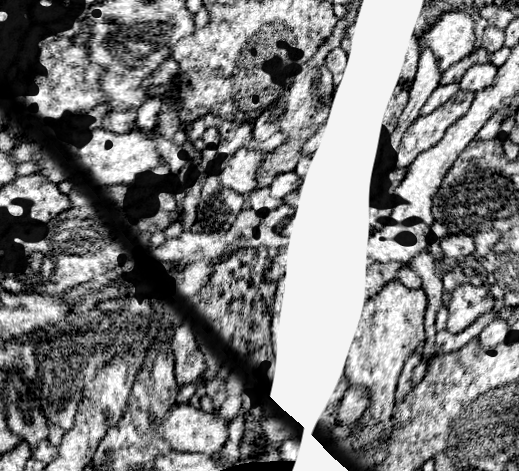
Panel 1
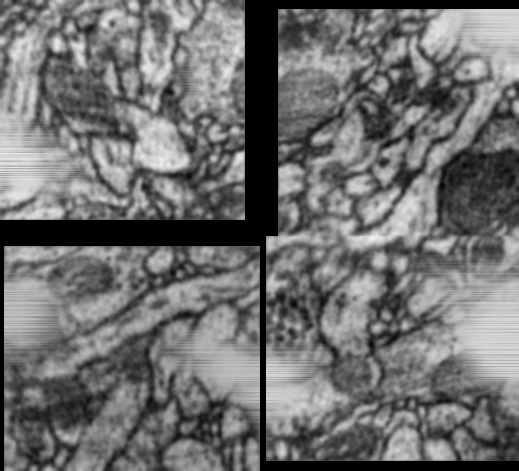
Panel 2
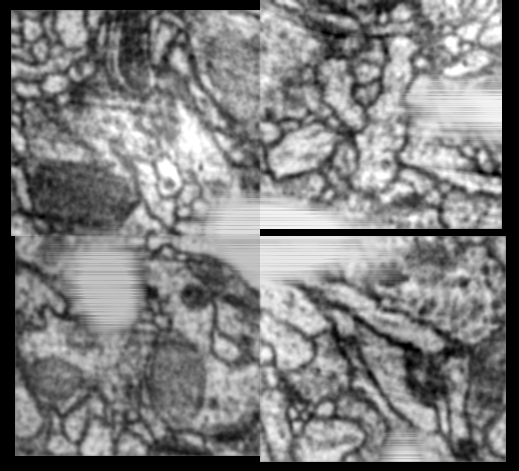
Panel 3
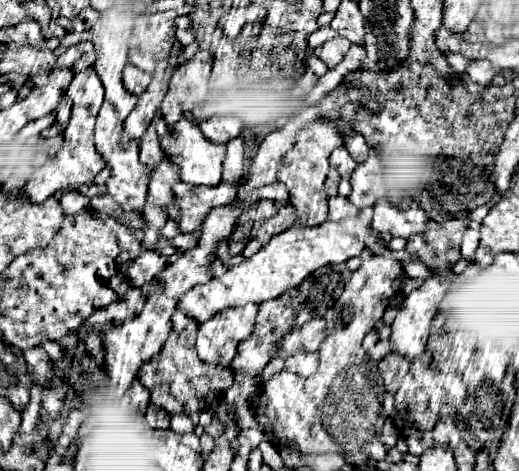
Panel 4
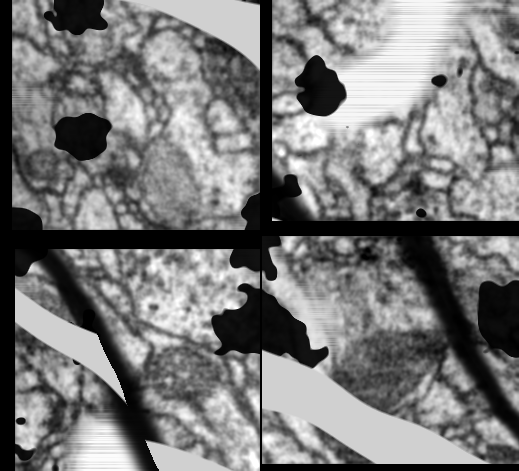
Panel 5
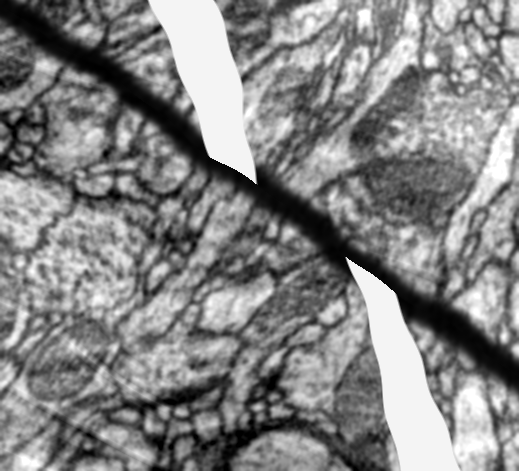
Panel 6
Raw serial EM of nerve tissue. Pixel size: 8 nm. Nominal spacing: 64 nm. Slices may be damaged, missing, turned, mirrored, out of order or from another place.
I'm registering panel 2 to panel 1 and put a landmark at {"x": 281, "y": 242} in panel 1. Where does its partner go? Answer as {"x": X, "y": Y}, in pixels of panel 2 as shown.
{"x": 341, "y": 238}

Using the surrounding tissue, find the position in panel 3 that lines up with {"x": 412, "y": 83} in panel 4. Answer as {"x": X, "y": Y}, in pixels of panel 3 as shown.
{"x": 113, "y": 96}

